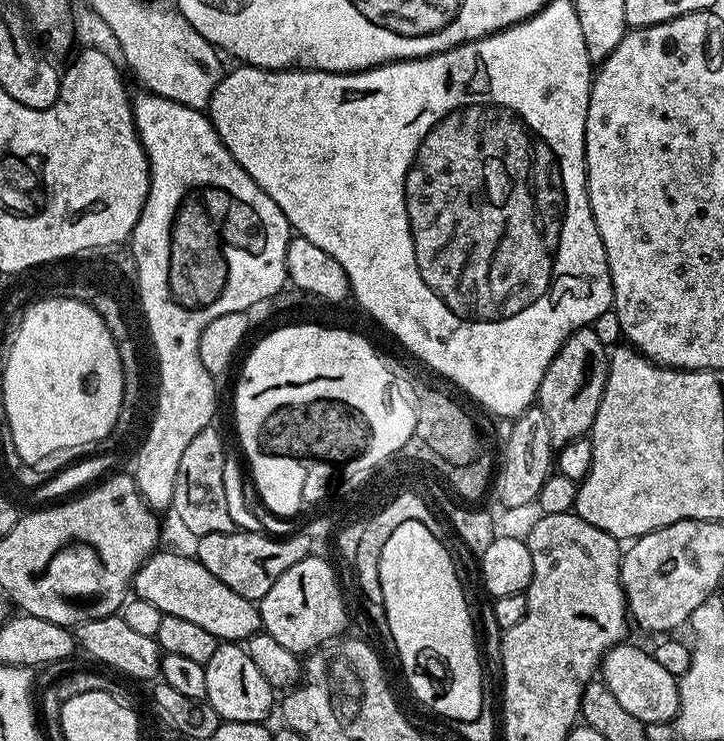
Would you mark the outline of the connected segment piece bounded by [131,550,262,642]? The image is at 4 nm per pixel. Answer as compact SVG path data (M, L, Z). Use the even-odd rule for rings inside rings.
M157 550L144 561L144 565L136 571L131 587L137 600L149 600L158 606L166 616L186 618L210 630L217 641L244 642L255 632L261 631L259 607L253 601L242 598L242 594L234 594L230 586L218 582L206 566L196 559L195 555L183 556L180 552L163 552Z

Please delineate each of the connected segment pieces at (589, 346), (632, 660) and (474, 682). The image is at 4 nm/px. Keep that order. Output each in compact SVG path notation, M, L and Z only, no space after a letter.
M585 326L572 332L570 338L554 354L540 383L538 406L549 422L553 449L559 450L570 442L587 437L602 402L608 381L609 345L598 338L595 327Z
M629 642L615 644L609 652L605 652L604 659L598 669L604 685L614 694L618 706L634 714L634 718L641 720L644 725L652 723L666 723L674 719L680 710L680 685L678 677L669 674L659 662L652 657L651 651L643 652Z
M404 524L392 540L388 540L388 548L384 548L384 584L382 585L382 594L384 595L384 614L383 619L388 620L388 632L392 635L392 640L396 643L396 652L400 655L400 664L404 667L404 676L408 679L408 688L429 708L432 712L437 712L440 716L445 716L453 722L470 722L478 718L482 706L486 702L484 696L484 672L480 669L480 648L476 645L476 628L472 625L472 612L468 609L468 600L466 590L462 586L456 585L456 576L452 576L452 564L448 564L448 555L446 550L436 544L436 540L428 537L428 532L420 528L420 524Z

